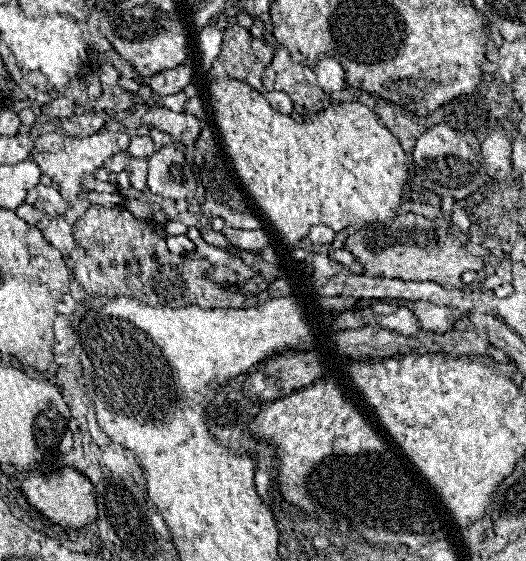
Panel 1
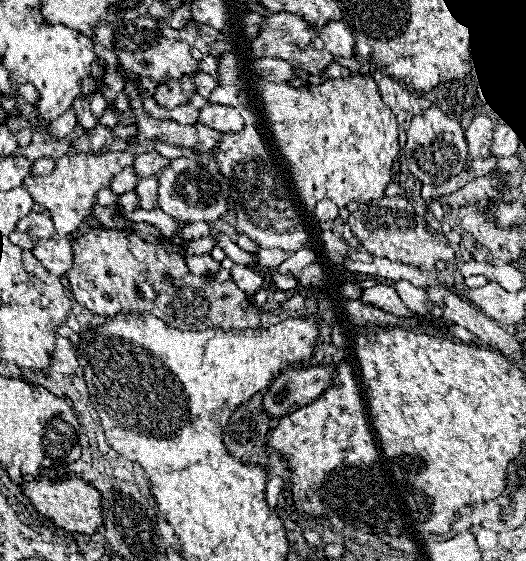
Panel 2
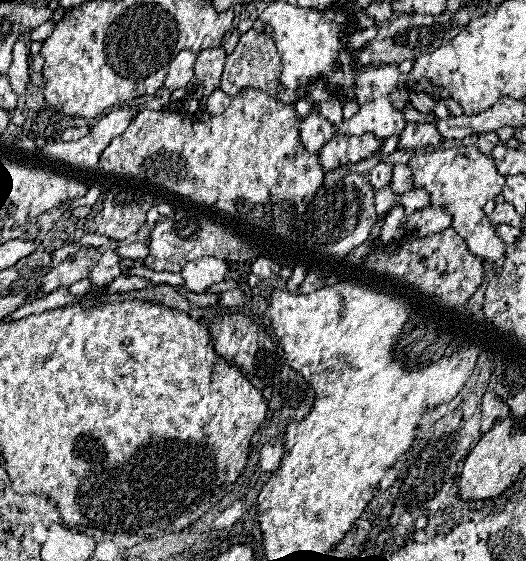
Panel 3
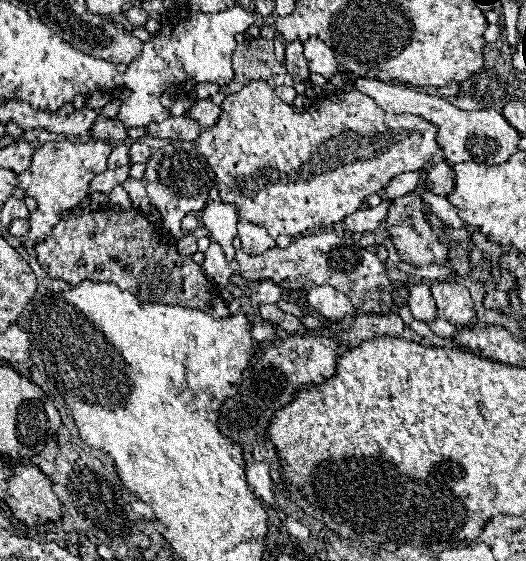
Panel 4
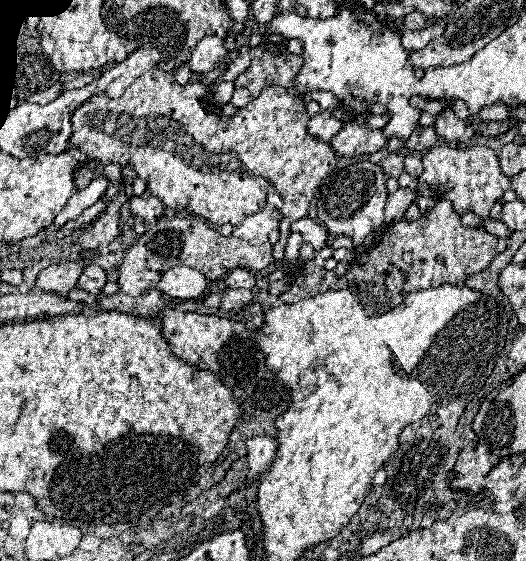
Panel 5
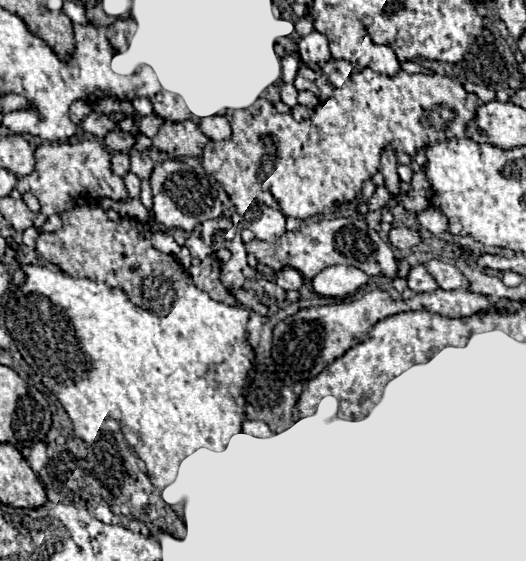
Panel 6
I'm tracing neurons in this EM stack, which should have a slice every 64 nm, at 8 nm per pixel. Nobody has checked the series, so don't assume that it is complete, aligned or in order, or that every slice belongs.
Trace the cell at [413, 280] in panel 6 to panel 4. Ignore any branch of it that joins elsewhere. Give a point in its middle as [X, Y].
[420, 303]

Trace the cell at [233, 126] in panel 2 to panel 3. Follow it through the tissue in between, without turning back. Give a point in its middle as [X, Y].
[312, 131]

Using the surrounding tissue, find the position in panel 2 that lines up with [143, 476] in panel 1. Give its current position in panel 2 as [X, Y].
[154, 492]

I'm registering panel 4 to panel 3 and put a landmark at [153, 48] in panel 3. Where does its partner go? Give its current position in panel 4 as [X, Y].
[353, 38]

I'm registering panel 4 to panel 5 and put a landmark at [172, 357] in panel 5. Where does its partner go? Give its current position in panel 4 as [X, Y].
[340, 377]

